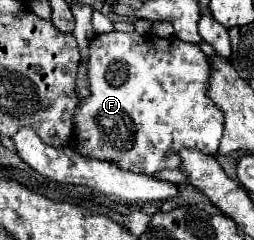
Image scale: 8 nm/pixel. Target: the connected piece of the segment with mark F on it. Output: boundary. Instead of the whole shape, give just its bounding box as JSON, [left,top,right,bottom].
[71,33,225,175]

